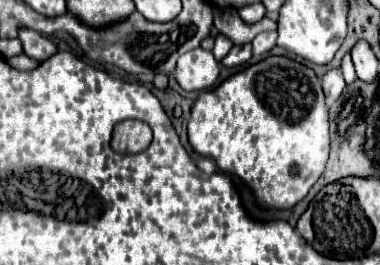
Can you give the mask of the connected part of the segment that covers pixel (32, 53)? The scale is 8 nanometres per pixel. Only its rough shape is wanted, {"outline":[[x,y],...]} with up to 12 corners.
{"outline":[[21,30],[23,52],[37,62],[57,46],[35,30]]}

